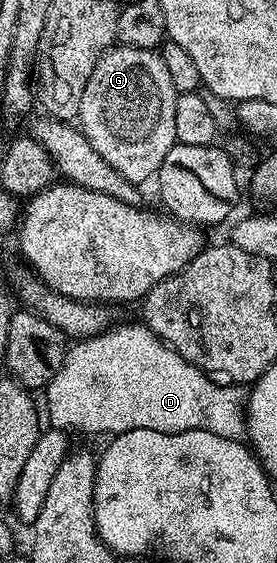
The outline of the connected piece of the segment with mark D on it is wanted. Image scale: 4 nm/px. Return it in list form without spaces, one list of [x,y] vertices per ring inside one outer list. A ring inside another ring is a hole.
[[[137,323],[138,325],[118,325],[115,327],[107,327],[107,329],[96,334],[94,337],[83,337],[75,340],[73,344],[67,348],[64,363],[56,371],[56,375],[52,375],[52,379],[47,383],[44,390],[46,396],[46,409],[44,405],[44,413],[50,416],[50,425],[55,429],[63,431],[71,431],[70,429],[83,429],[86,433],[106,433],[105,435],[117,435],[127,433],[128,431],[136,431],[137,429],[147,429],[148,431],[164,431],[165,433],[179,433],[180,431],[212,431],[216,435],[220,435],[224,439],[232,439],[233,441],[242,441],[246,437],[246,399],[248,396],[245,388],[236,385],[218,385],[215,381],[210,380],[205,373],[201,373],[196,366],[188,363],[182,356],[174,350],[171,345],[161,341],[156,334],[151,331],[146,324]]]

